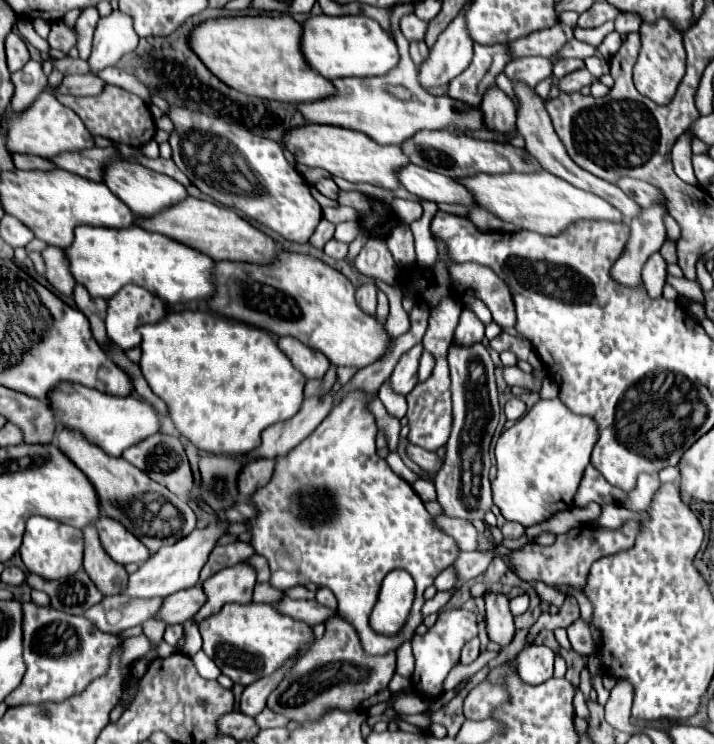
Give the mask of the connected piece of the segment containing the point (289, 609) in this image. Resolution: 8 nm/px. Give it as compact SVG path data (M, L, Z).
M286 594L280 598L280 602L274 604L274 608L280 612L280 614L286 614L286 616L292 616L296 620L304 620L308 624L318 624L318 622L324 622L326 618L330 618L334 612L328 610L326 606L318 604L316 600L292 600L288 598Z

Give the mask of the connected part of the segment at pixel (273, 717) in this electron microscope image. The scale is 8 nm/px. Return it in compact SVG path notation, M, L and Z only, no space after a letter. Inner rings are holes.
M264 708L254 720L256 720L258 728L276 728L276 726L286 726L286 722L288 722L284 716L274 714L274 712L268 710L268 708Z

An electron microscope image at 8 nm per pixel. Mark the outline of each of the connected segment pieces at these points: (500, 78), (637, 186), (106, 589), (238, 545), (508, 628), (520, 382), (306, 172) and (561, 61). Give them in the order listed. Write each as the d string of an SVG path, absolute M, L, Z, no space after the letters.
M503 72L496 77L496 84L504 93L508 94L508 96L512 98L515 106L517 106L518 101L516 100L516 96L514 94L513 84Z
M624 176L624 178L616 180L616 186L620 190L624 190L624 194L628 194L642 208L646 208L646 206L650 206L650 204L654 204L656 200L662 198L660 190L656 190L656 186L652 186L652 184L644 182L644 180L636 180L636 178Z
M88 524L82 528L84 532L84 570L94 580L94 584L102 590L104 596L118 594L126 584L128 574L124 566L116 564L100 544L96 534L96 526Z
M230 542L226 546L216 546L208 558L208 562L204 564L202 572L200 572L200 582L204 582L210 574L234 566L238 564L242 558L250 558L254 554L252 546L246 542Z
M486 592L486 624L488 624L488 636L492 642L506 646L514 636L514 622L512 612L508 608L508 598L500 592Z
M504 366L502 376L508 386L524 386L524 388L530 388L532 392L540 390L540 382L532 382L532 376L524 374L518 366Z
M298 164L296 168L298 168L298 172L300 172L310 184L318 182L322 176L330 176L330 174L328 174L326 170L322 170L322 168L308 168L308 166L304 166L304 164Z
M558 58L554 62L554 76L560 80L564 78L566 74L574 72L574 70L580 70L584 68L584 60L576 60L576 58Z

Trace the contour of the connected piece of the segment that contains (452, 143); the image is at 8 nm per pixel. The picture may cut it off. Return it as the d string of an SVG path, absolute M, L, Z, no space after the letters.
M422 130L414 138L406 140L404 152L416 166L424 166L438 174L450 174L450 178L470 178L476 174L508 174L508 172L542 172L542 166L536 162L526 148L516 148L510 142L484 142L470 136L456 136L444 130Z

